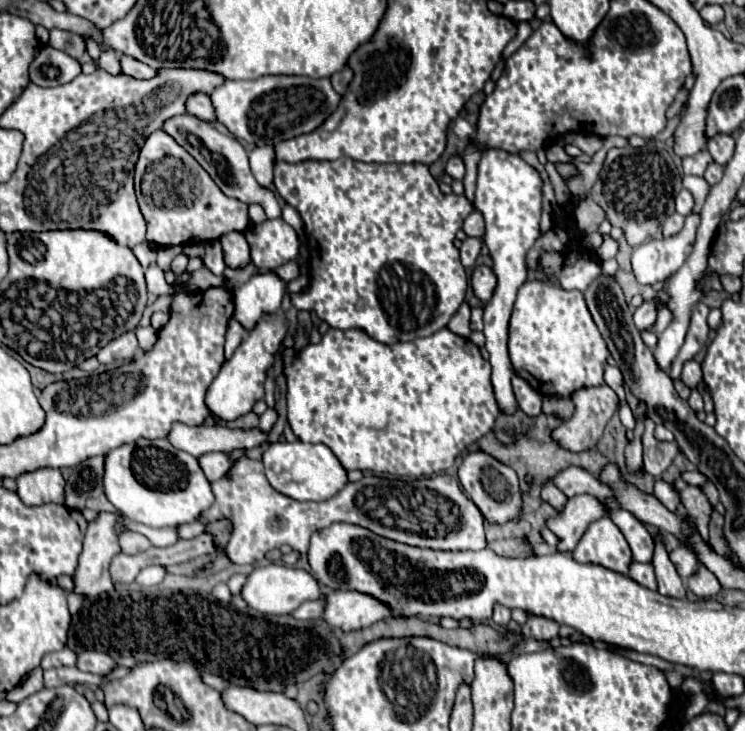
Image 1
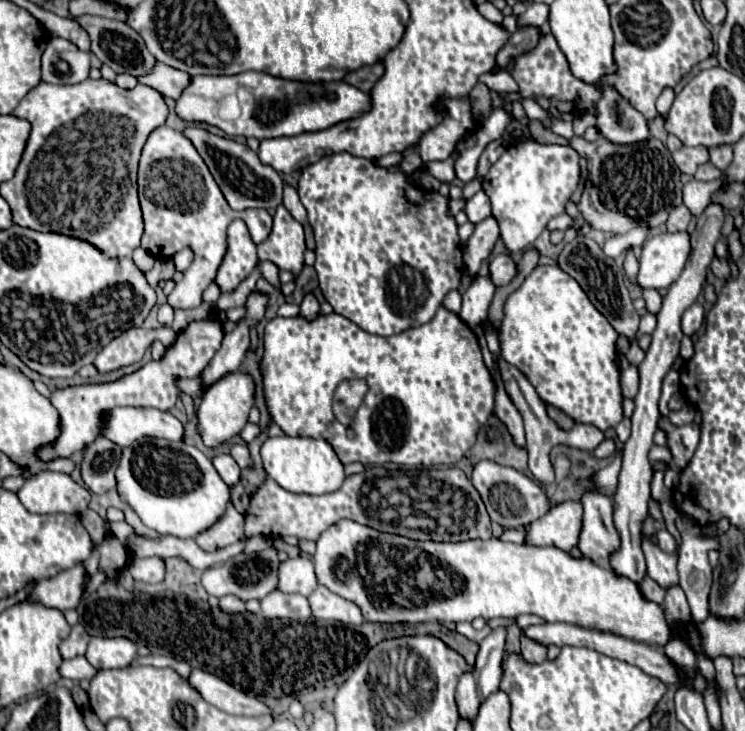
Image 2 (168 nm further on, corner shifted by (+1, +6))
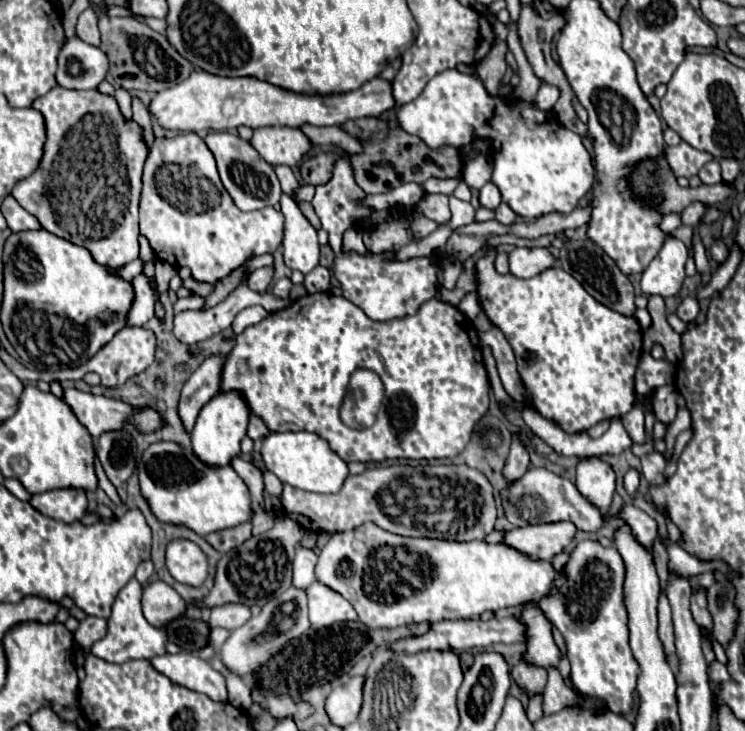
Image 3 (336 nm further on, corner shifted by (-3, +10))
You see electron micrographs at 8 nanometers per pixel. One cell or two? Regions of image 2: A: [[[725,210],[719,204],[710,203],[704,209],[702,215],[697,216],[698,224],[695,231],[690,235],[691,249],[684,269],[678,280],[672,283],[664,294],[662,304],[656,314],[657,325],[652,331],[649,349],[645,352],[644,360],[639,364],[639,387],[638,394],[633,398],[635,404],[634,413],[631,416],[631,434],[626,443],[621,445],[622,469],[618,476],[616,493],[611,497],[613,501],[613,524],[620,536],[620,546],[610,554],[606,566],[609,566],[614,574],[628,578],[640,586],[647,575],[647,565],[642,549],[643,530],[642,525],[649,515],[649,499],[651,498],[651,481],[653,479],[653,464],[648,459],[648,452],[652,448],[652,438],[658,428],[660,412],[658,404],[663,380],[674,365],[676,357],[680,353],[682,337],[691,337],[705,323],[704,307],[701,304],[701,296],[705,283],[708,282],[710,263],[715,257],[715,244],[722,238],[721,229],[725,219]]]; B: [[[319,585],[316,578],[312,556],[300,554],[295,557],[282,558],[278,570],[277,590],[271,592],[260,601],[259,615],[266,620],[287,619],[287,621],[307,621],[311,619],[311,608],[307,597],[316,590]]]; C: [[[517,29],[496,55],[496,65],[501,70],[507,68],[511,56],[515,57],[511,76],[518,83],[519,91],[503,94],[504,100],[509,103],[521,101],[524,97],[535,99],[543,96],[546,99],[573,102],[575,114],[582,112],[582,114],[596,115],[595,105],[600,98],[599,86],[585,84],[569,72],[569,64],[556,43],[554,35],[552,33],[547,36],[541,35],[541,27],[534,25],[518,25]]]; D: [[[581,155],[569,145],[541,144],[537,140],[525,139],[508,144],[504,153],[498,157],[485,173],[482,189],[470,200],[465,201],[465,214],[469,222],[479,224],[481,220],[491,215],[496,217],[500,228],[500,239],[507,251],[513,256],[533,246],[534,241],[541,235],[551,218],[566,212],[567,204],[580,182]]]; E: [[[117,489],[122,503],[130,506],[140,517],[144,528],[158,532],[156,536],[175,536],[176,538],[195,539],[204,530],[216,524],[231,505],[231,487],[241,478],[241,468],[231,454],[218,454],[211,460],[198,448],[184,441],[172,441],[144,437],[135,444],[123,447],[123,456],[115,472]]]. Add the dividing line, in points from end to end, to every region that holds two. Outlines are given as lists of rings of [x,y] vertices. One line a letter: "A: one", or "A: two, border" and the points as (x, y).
A: two, border (699, 300), (694, 301), (681, 316), (680, 326), (684, 334)
B: two, border (277, 590), (288, 593), (299, 592), (306, 597)
C: two, border (541, 35), (532, 49), (525, 54), (515, 57)
D: two, border (481, 190), (490, 200), (492, 214)
E: two, border (212, 460), (211, 464), (230, 487)

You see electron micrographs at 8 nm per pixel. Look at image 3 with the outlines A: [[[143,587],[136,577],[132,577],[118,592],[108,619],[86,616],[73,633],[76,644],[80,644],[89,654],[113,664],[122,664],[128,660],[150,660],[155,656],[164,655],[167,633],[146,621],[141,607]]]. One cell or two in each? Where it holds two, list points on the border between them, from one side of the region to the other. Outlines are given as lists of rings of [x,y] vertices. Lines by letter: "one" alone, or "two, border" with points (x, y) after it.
A: two, border (107, 619), (105, 633), (89, 648), (88, 652)

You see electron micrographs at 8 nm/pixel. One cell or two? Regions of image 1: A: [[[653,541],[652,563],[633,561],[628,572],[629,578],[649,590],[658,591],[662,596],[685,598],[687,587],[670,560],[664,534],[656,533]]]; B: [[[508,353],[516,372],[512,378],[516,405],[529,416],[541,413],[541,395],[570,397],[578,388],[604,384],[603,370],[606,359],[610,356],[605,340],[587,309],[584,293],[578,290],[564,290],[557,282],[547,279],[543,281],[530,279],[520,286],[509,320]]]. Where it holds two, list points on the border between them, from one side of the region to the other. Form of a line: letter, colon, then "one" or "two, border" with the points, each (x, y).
A: two, border (652, 563), (655, 577), (658, 590)
B: two, border (516, 373), (529, 384), (540, 395)

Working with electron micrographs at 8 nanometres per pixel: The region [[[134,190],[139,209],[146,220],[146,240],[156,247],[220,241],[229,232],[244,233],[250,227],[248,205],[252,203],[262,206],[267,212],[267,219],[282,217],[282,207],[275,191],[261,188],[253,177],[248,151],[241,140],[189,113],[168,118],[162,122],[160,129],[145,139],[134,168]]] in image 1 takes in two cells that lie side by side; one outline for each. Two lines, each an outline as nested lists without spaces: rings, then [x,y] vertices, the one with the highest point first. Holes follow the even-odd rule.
[[[189,113],[168,118],[162,122],[160,130],[165,131],[175,142],[185,147],[185,150],[193,155],[193,158],[207,171],[207,174],[211,176],[223,193],[248,205],[260,204],[267,212],[267,219],[282,217],[282,207],[277,201],[275,191],[265,189],[265,187],[261,188],[253,177],[248,162],[248,151],[242,145],[241,140],[236,139],[229,132],[215,129],[206,120],[200,120],[197,116]]]
[[[160,129],[152,132],[141,147],[134,168],[134,190],[139,209],[146,220],[146,240],[156,247],[220,241],[229,232],[244,233],[250,227],[248,204],[223,193],[193,155]]]

